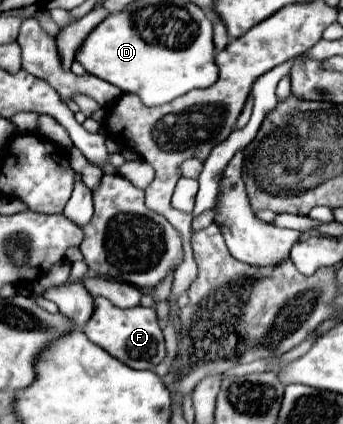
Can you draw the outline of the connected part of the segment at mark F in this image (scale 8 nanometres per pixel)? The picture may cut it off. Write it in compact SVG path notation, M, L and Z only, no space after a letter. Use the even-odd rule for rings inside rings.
M97 297L95 313L89 323L83 327L83 333L99 347L103 347L109 355L129 365L131 369L155 369L165 359L165 341L163 331L157 323L157 313L151 307L133 307L119 309L111 301Z

